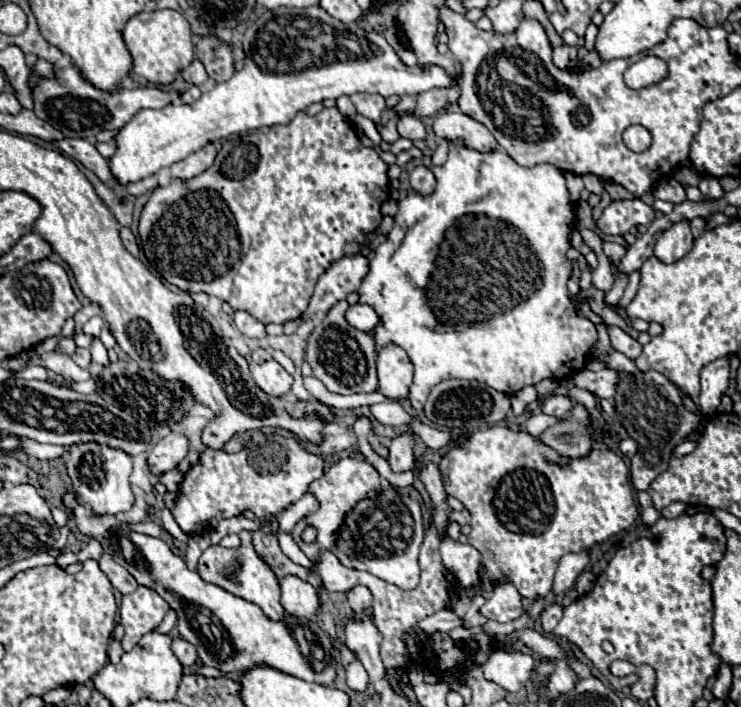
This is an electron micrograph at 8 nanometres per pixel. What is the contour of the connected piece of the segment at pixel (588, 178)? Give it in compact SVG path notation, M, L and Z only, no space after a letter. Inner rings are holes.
M584 174L584 176L582 176L582 182L584 182L584 188L586 188L588 192L602 194L602 190L604 190L602 180L600 180L598 176L594 176L594 174Z

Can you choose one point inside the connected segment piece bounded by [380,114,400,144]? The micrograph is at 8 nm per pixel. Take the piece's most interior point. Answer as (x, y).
(388, 132)

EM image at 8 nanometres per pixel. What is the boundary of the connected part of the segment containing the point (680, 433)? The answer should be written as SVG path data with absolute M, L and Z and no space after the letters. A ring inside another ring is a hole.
M640 372L640 376L634 374L622 374L618 384L618 396L614 400L618 418L622 424L632 424L630 436L638 442L638 452L632 458L630 474L632 484L636 490L648 490L652 480L668 468L668 460L672 458L672 450L688 432L696 432L702 428L702 416L696 416L688 412L682 404L678 388L662 374L658 372ZM646 424L646 426L638 426Z

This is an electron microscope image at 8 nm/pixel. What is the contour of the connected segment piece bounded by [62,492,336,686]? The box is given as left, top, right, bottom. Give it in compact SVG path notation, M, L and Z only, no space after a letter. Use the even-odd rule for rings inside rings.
M64 492L62 504L74 514L74 522L84 536L96 538L104 554L112 556L112 560L120 566L128 568L138 584L156 588L156 592L170 604L170 608L176 610L178 632L186 642L196 646L204 666L214 666L230 676L238 676L254 666L270 666L300 680L324 686L330 686L336 678L336 658L332 656L332 644L316 622L290 614L282 620L270 620L256 604L240 600L238 596L224 592L224 588L216 588L214 584L204 582L198 572L188 570L184 560L174 554L162 538L132 532L128 524L118 522L116 516L94 514L88 504L80 502L78 494L74 492ZM298 628L308 628L314 634L314 646L320 648L322 656L314 654L312 648L310 656L302 654L300 644L296 642Z

